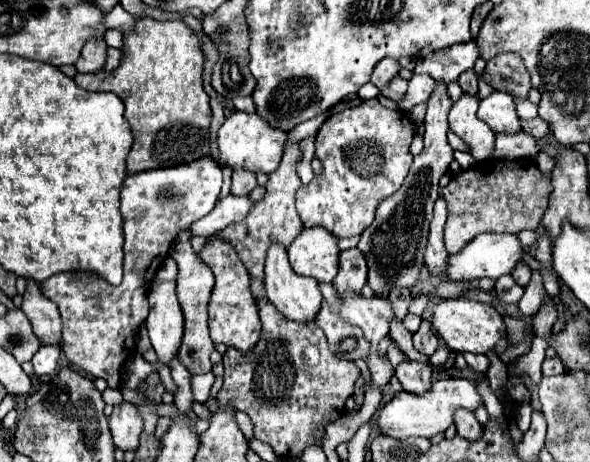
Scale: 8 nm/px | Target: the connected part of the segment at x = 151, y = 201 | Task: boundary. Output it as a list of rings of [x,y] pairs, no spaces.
[[[200,158],[198,162],[190,162],[184,166],[174,168],[158,168],[158,170],[146,170],[140,174],[132,174],[126,178],[122,188],[122,216],[124,216],[124,280],[120,286],[108,284],[104,278],[100,280],[98,274],[92,272],[60,272],[52,278],[40,282],[42,294],[52,300],[60,314],[62,314],[62,352],[66,354],[66,360],[72,368],[90,374],[94,378],[104,378],[110,388],[122,386],[122,368],[124,364],[136,354],[136,334],[140,324],[148,316],[148,288],[158,272],[158,268],[164,264],[164,258],[168,256],[170,244],[176,238],[176,232],[190,228],[192,222],[212,212],[214,204],[218,202],[222,188],[222,170],[212,158]]]

